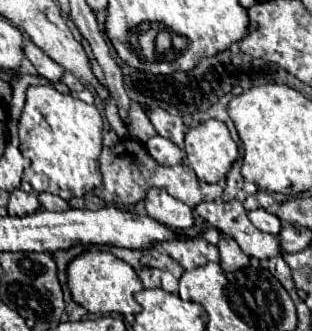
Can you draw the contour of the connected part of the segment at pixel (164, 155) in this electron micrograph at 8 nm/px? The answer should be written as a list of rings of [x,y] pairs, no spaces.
[[[154,136],[148,140],[146,144],[150,156],[158,162],[158,164],[164,164],[164,166],[174,166],[174,164],[180,164],[182,158],[184,158],[184,150],[180,146],[176,146],[172,140],[164,138],[164,136]]]

